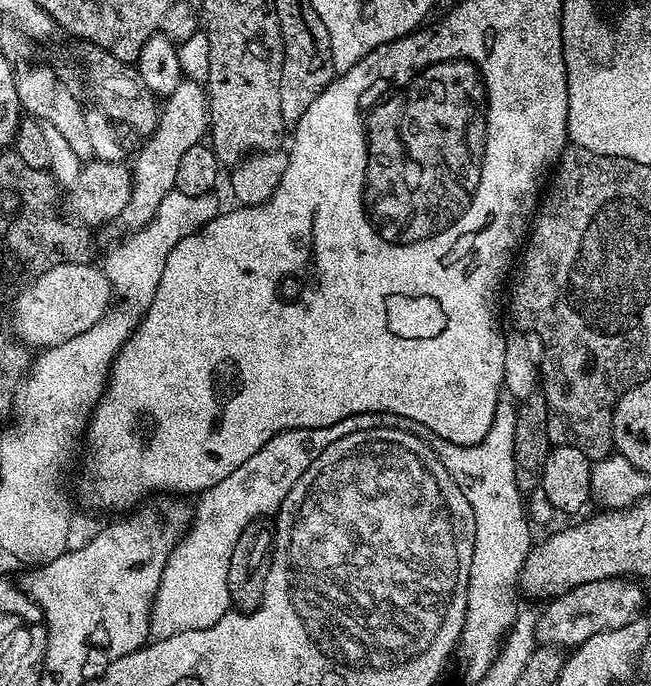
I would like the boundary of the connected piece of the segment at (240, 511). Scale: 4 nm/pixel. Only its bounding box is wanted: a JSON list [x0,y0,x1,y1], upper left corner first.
[148,412,402,640]

